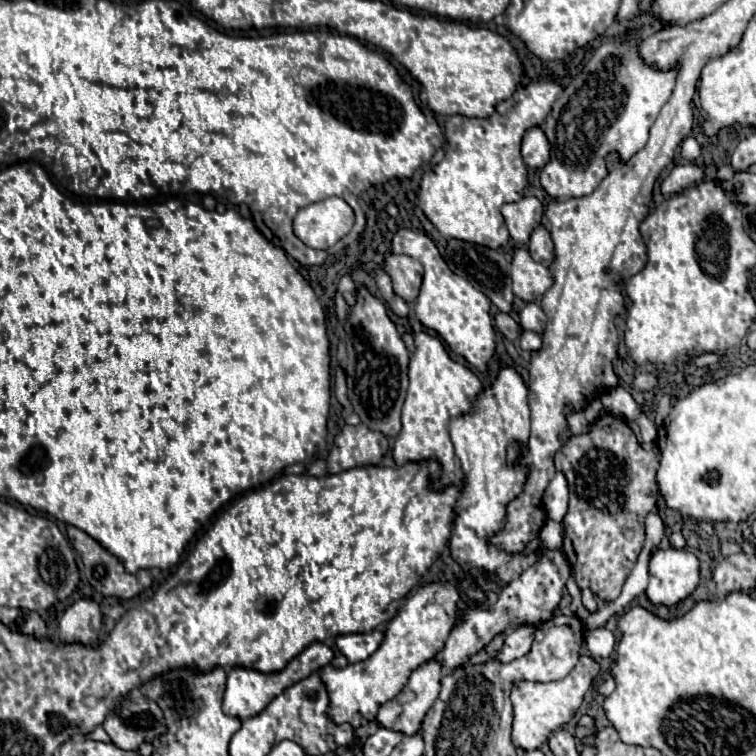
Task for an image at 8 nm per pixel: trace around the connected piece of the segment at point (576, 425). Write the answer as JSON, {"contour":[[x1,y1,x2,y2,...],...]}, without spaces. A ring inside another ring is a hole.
{"contour":[[569,412,569,426,571,426,571,434,587,434,587,430,591,430,589,422,581,412]]}

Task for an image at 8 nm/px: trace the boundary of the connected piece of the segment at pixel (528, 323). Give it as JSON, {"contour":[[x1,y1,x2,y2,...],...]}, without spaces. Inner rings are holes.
{"contour":[[529,302,521,312,519,312,519,324,523,330,533,330,533,332,543,332,545,324,547,324,547,316,545,312,535,304]]}

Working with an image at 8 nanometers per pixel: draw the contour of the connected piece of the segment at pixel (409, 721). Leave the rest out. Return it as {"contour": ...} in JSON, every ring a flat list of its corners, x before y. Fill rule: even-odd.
{"contour":[[433,658,431,662,419,666,419,668,411,674,407,686,405,686,391,702,385,702,383,706,379,706,379,712,377,712,377,716,375,716,377,724,383,726,383,728,387,728,387,730,401,732,401,734,405,734,405,736,417,734,417,732,421,730,421,722,423,722,427,710,433,706,433,702,435,702,435,698,437,698,437,694,439,694,441,676,443,676,443,668,441,668,441,664,437,662,437,658]]}

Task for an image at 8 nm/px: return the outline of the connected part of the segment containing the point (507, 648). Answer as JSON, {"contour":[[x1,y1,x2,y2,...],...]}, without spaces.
{"contour":[[521,626,521,628,515,628,513,632,509,632,505,636,503,648,497,652,497,660,505,664,505,662,525,656,533,644,533,632,535,632,533,626]]}

